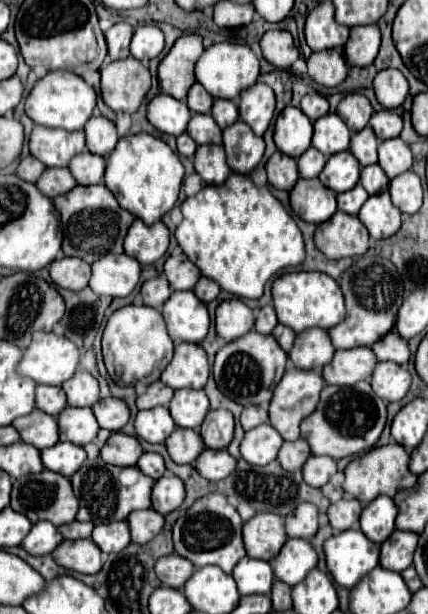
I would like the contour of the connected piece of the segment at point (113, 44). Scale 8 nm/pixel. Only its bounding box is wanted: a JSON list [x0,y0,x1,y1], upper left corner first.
[104,22,134,60]

